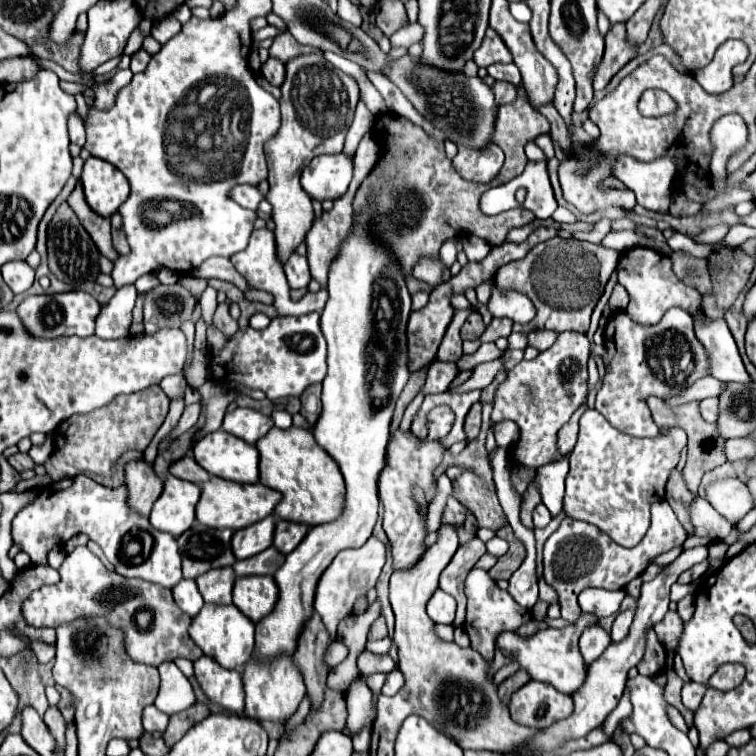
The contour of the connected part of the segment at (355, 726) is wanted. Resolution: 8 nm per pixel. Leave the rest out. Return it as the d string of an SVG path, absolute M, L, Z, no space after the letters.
M354 680L346 692L348 704L348 720L346 730L350 734L358 734L362 728L372 726L376 718L376 708L372 702L372 692L362 680Z

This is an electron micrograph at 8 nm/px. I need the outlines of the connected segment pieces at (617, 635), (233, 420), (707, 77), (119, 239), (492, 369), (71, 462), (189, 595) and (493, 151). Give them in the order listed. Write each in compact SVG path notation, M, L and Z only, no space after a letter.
M626 610L626 612L620 612L612 624L612 640L614 642L620 642L628 636L628 630L630 630L630 624L632 624L632 618L634 618L634 610Z
M236 408L224 416L222 430L248 444L256 444L272 428L272 420L252 408Z
M726 40L710 62L710 66L696 72L696 82L708 92L708 94L722 94L734 86L732 82L732 68L740 62L744 62L748 56L746 44L740 40Z
M120 214L112 216L112 238L114 238L114 248L118 250L118 254L130 252L130 246L126 242L126 234L122 232L122 218L120 218Z
M500 358L500 360L486 362L486 364L480 364L480 366L474 368L472 376L470 376L464 384L460 384L460 386L456 386L456 388L450 388L448 392L470 392L470 390L484 388L484 386L488 386L488 384L492 382L492 378L496 376L496 372L498 372L500 368L504 368L504 360L502 360L502 358Z
M160 386L146 388L128 396L118 396L112 404L98 408L88 414L76 414L64 420L54 438L54 452L46 460L44 468L52 480L74 478L80 472L94 472L100 476L110 476L114 462L126 450L146 450L156 430L162 426L168 414L170 398Z
M182 578L182 580L172 588L172 592L174 592L176 604L178 604L186 614L190 614L190 616L196 616L196 614L200 612L200 608L204 606L204 600L202 600L202 596L200 596L198 586L196 586L194 580Z
M460 146L458 154L452 158L452 166L464 180L470 182L490 182L504 164L504 152L498 146L486 150L470 150Z

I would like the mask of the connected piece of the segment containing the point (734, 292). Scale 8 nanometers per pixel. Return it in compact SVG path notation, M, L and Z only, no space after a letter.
M718 250L708 258L710 274L714 282L714 294L704 296L704 314L710 318L724 318L724 312L734 304L738 294L748 282L754 268L754 260L738 250Z

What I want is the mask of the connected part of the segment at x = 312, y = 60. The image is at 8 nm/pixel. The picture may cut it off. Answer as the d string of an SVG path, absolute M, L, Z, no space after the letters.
M322 52L298 56L286 64L286 80L282 84L282 126L264 144L268 160L270 190L266 200L272 204L272 218L276 224L274 236L278 258L284 262L312 228L314 210L310 196L300 186L300 172L304 158L318 154L338 154L344 146L344 136L352 124L354 108L360 100L354 78L336 70Z

